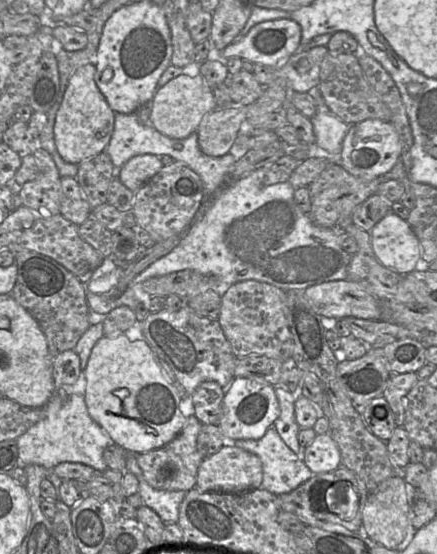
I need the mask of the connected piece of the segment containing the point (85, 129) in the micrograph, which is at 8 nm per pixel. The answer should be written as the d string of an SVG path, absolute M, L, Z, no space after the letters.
M90 63L74 72L55 118L54 138L57 150L66 162L77 165L105 152L114 130L115 112L98 89L95 73L96 67Z

